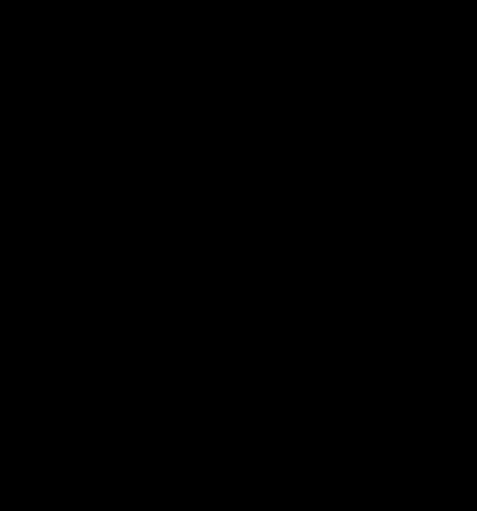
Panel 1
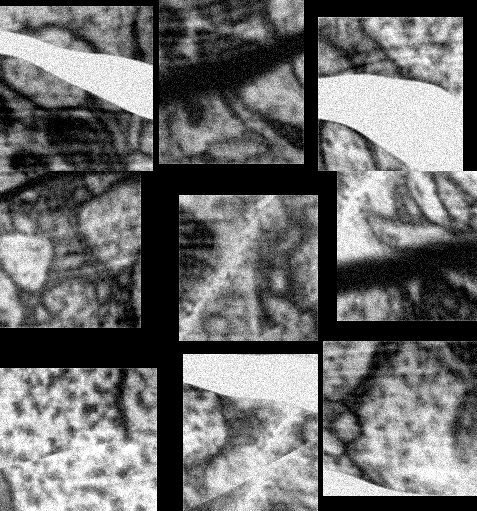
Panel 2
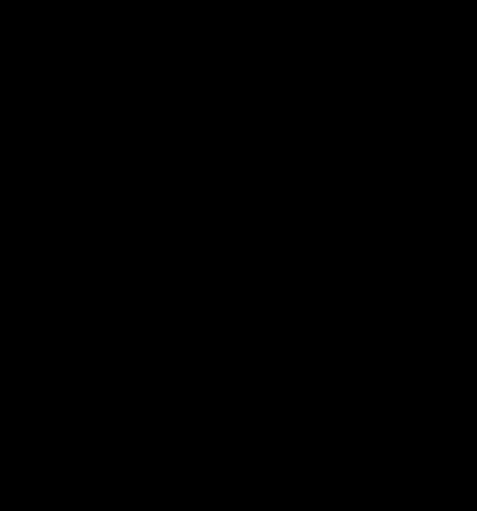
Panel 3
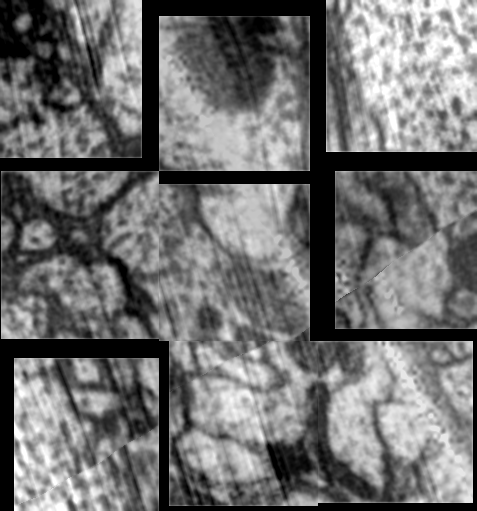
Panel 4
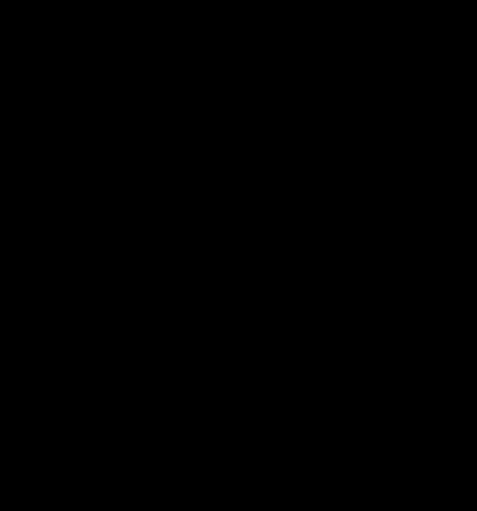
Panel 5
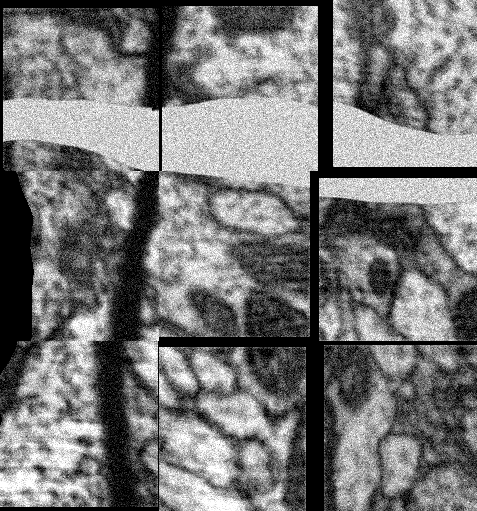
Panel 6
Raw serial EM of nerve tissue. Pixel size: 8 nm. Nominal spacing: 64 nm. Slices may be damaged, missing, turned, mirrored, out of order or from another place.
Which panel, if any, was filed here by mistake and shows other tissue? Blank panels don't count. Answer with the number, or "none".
none

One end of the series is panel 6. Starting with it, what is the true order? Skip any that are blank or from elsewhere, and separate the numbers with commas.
6, 4, 2

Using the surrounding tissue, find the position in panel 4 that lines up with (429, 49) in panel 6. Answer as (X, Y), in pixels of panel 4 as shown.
(381, 53)

